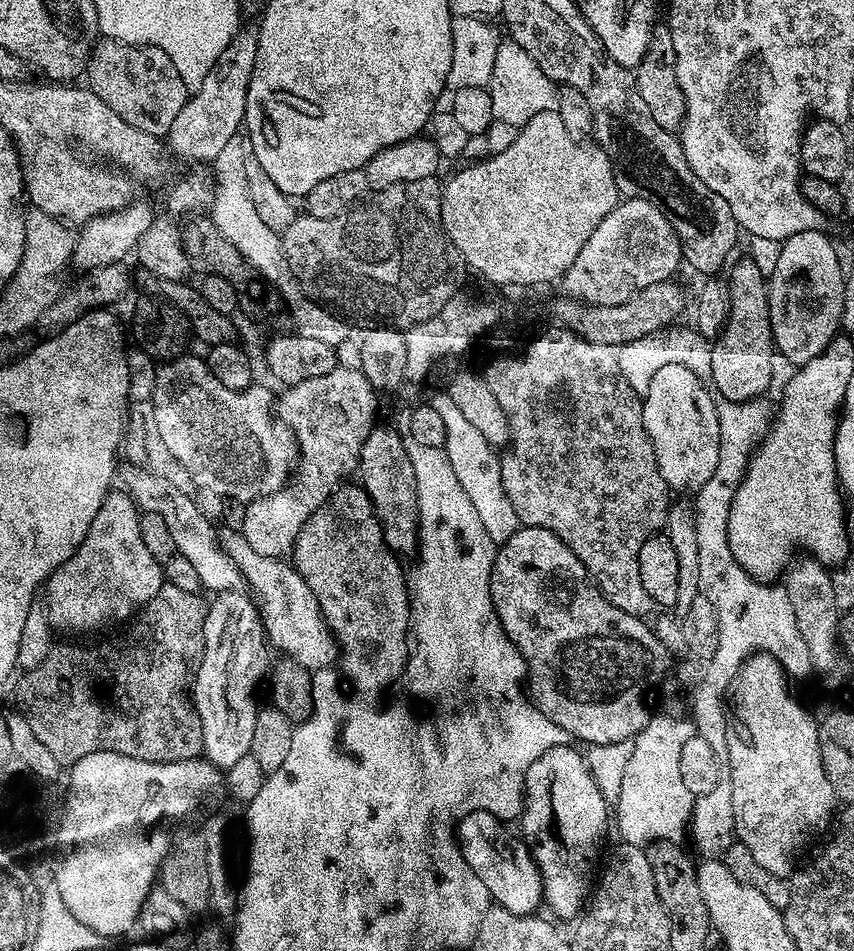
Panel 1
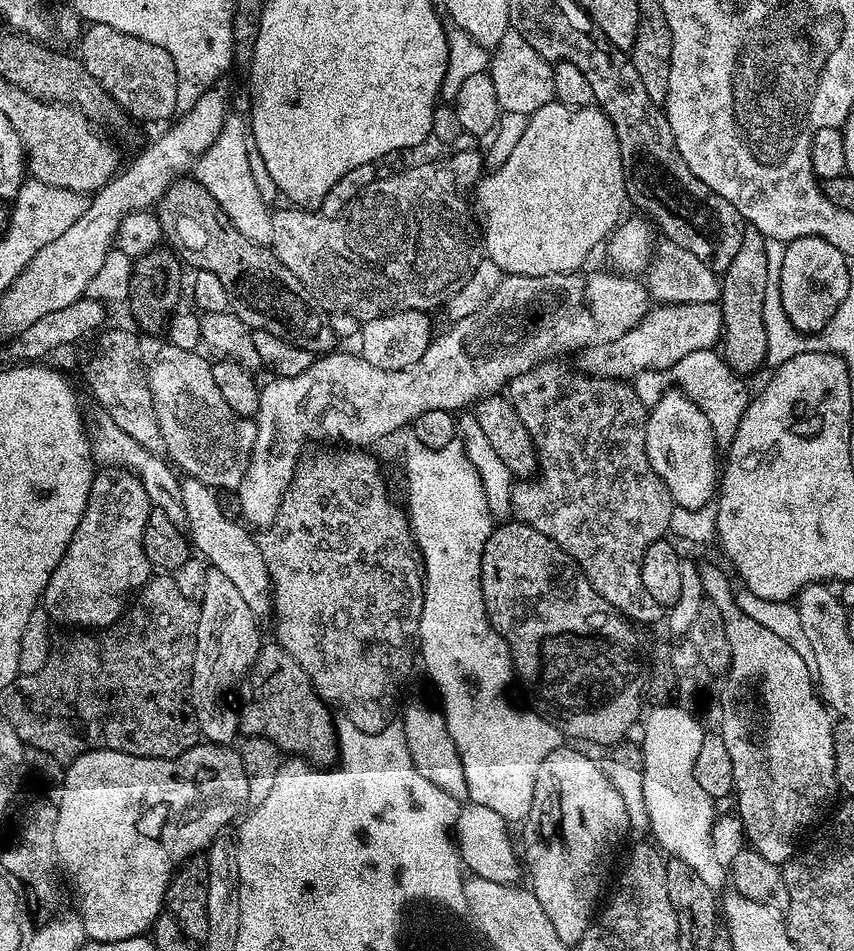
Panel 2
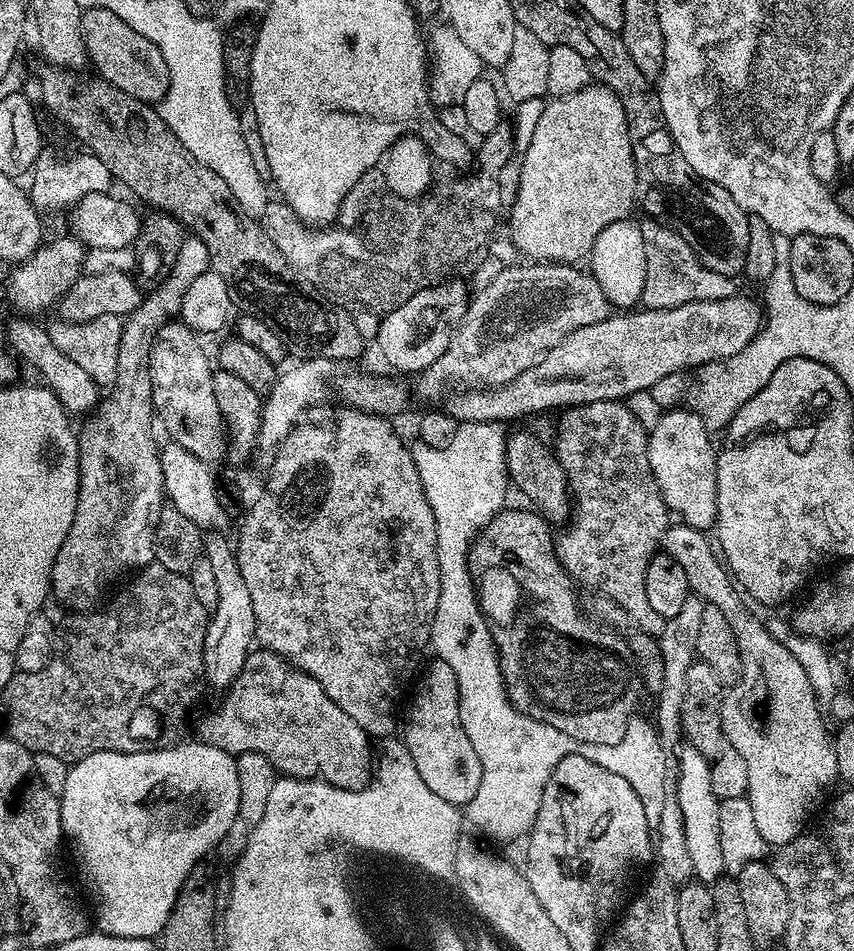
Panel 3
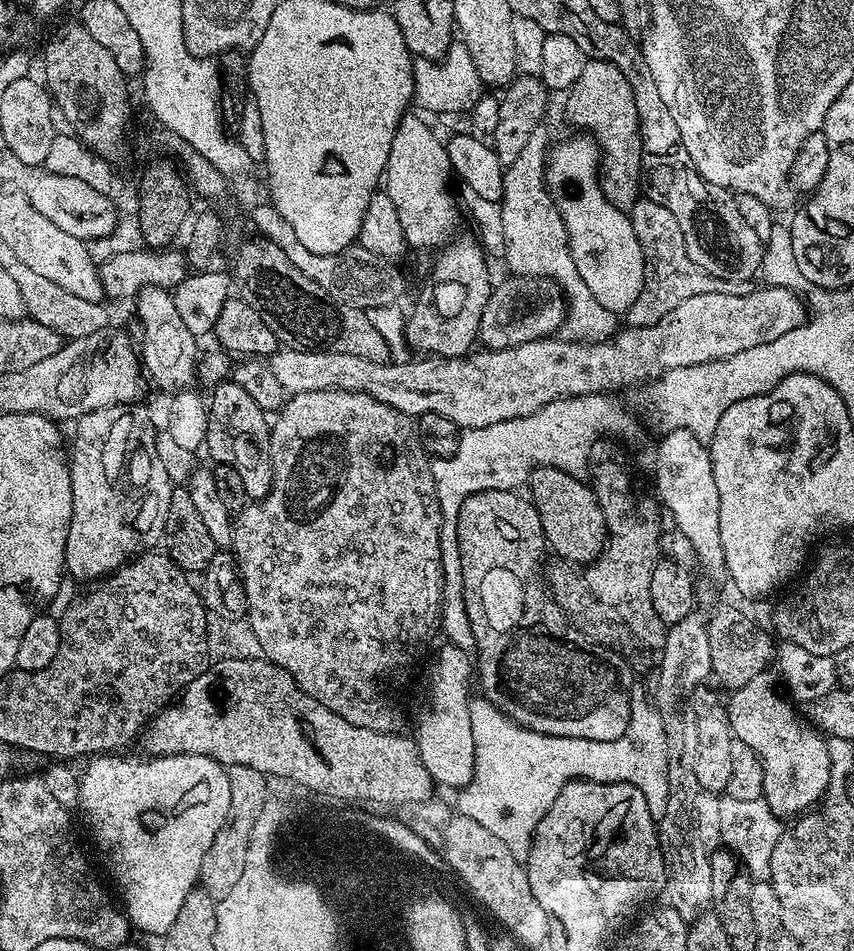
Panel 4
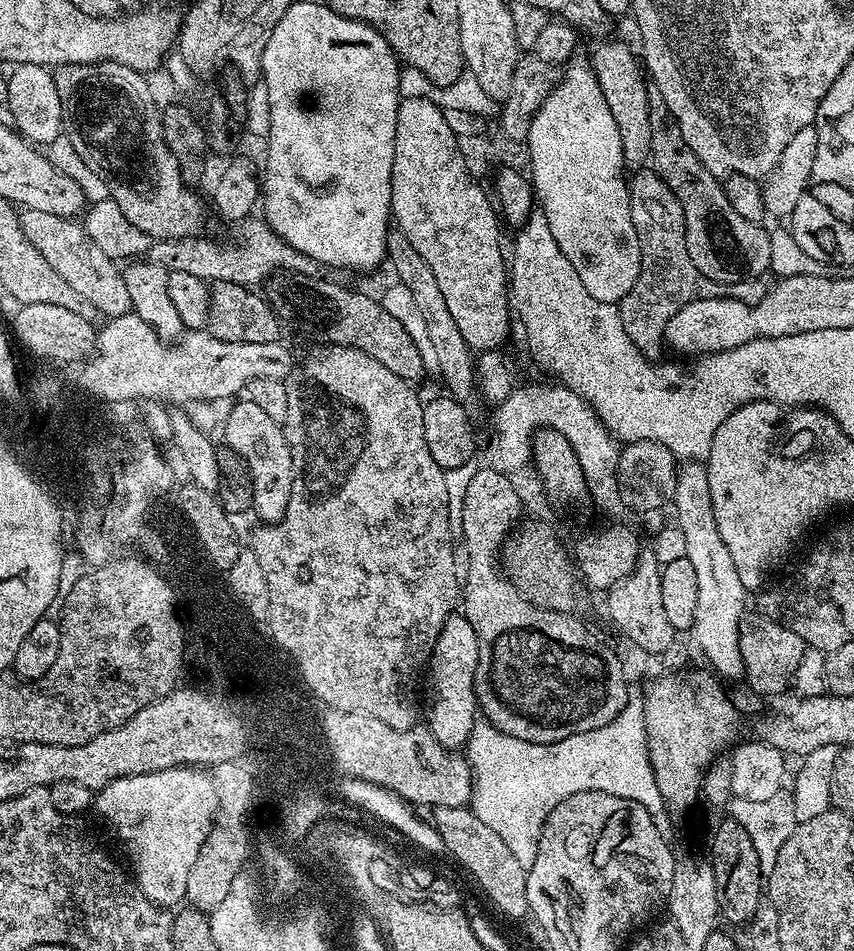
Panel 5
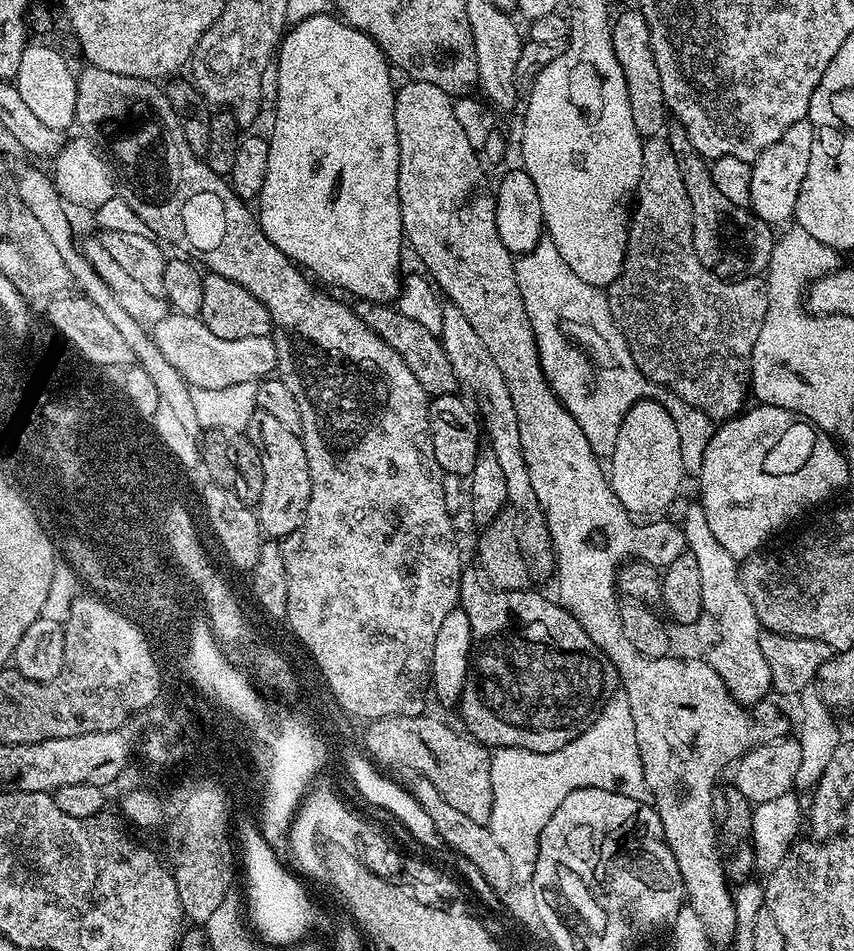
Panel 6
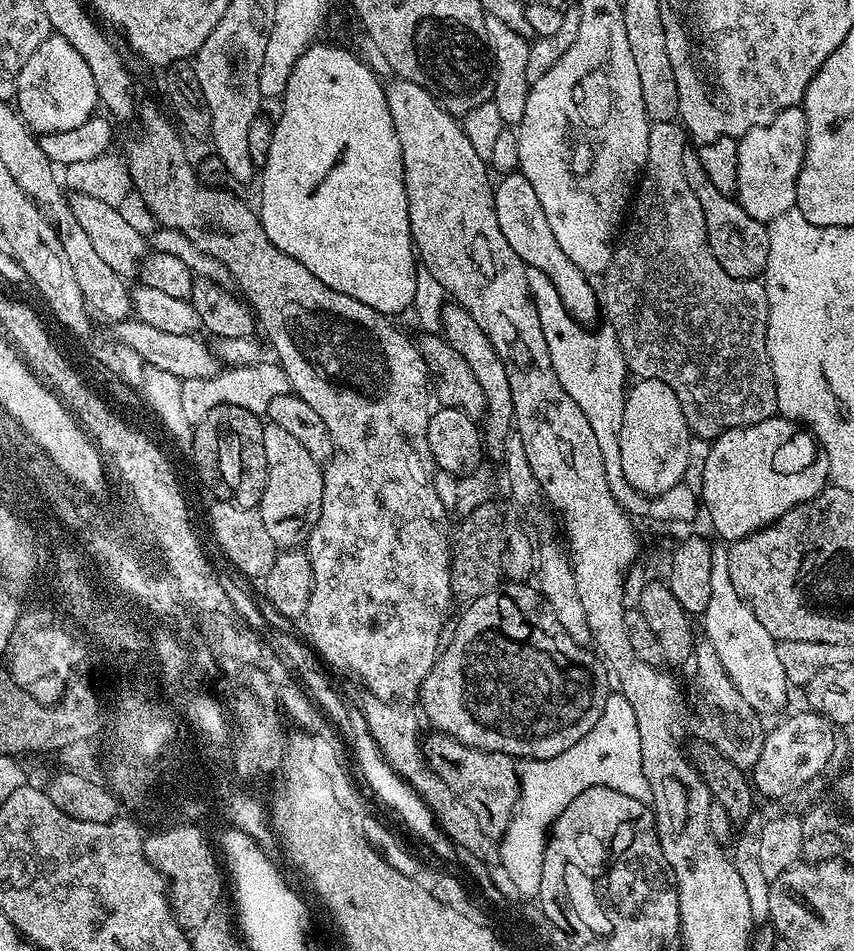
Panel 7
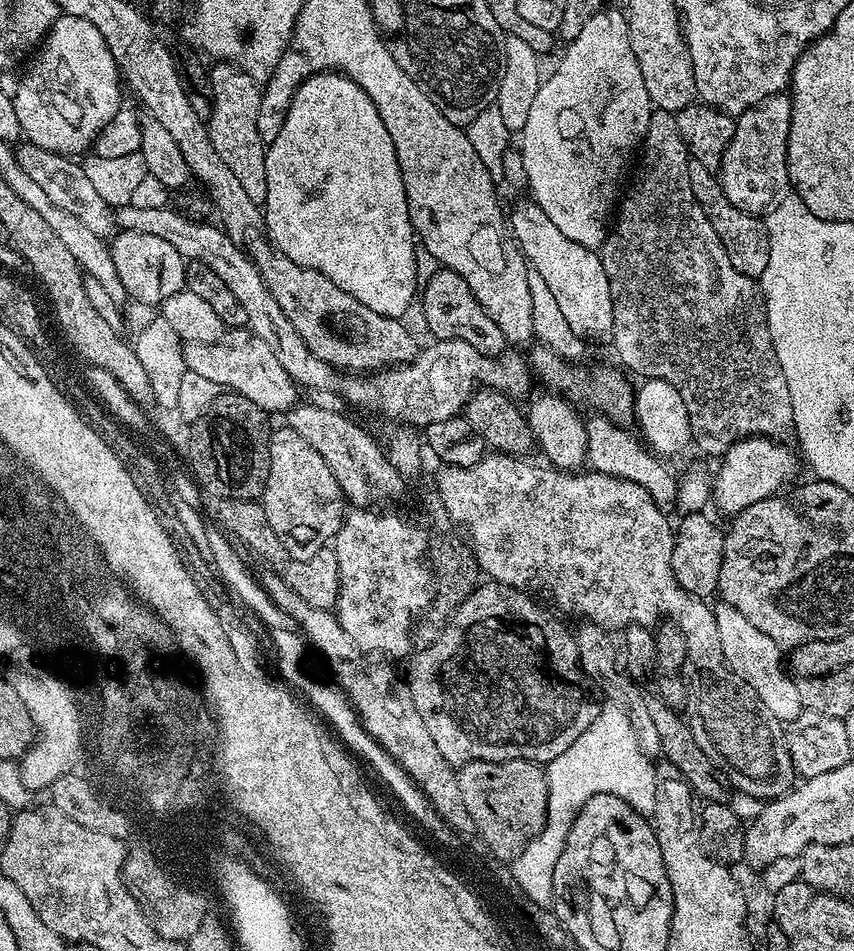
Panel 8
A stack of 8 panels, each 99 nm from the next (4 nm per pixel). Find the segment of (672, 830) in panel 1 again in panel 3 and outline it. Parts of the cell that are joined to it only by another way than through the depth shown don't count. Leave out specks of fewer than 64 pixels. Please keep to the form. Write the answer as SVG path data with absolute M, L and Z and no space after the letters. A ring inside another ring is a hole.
M686 746L680 754L680 774L676 797L683 812L687 845L690 849L693 875L701 882L716 883L725 873L718 830L719 800L713 793L710 781L712 773L709 759L696 749Z

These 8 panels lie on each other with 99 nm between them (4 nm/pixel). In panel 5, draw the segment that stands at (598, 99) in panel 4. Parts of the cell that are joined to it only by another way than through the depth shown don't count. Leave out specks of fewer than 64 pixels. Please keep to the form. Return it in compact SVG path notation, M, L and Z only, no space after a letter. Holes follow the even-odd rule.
M605 39L590 55L592 69L596 71L598 86L608 99L610 114L614 114L614 122L618 122L618 130L622 134L622 150L624 163L629 169L640 170L649 163L650 150L650 106L648 105L648 85L641 61L637 53L627 48L620 40Z

